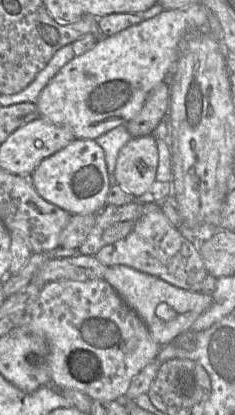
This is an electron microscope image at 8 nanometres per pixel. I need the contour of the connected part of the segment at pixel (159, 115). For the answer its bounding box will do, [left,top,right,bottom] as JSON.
[125,81,170,138]

